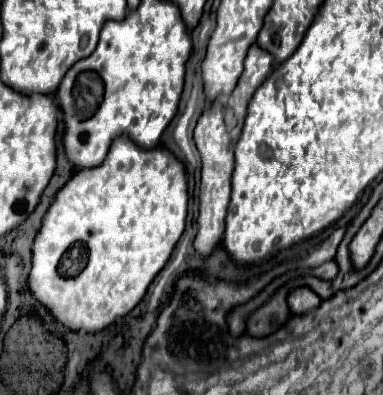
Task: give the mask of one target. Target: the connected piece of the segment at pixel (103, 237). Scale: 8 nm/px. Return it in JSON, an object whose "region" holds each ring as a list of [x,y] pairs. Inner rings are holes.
{"region":[[[119,136],[101,166],[73,174],[57,192],[31,246],[29,290],[71,332],[101,332],[141,302],[183,234],[185,216],[183,164],[165,148],[143,150]]]}

